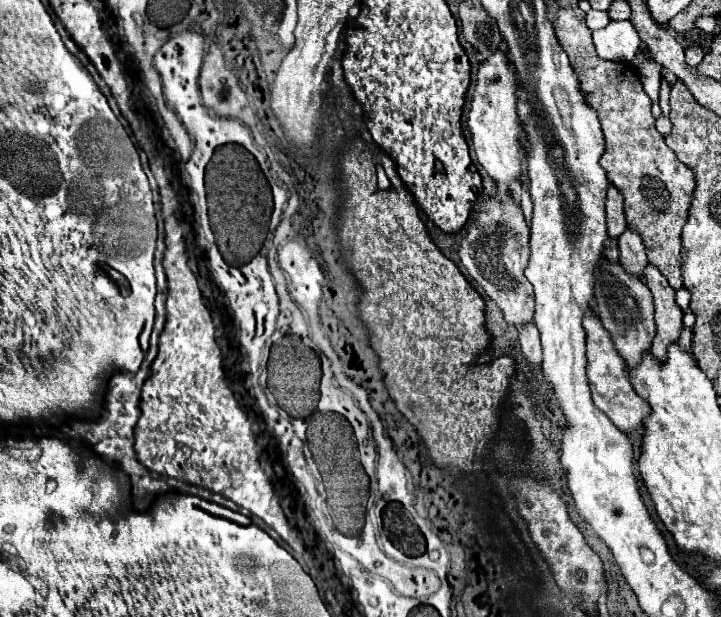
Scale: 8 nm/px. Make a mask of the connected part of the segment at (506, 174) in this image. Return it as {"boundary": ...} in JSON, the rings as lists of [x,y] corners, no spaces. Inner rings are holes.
{"boundary":[[[496,51],[490,61],[484,61],[478,67],[472,105],[468,111],[468,131],[474,145],[474,153],[480,165],[488,171],[488,175],[500,185],[510,187],[512,181],[520,181],[520,173],[524,171],[520,155],[522,151],[522,125],[516,113],[516,73],[508,63],[502,51]]]}

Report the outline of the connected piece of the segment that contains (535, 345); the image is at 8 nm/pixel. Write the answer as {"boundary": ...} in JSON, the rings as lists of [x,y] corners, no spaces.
{"boundary":[[[528,323],[528,325],[522,325],[518,331],[520,331],[518,341],[520,341],[522,353],[526,355],[528,361],[540,365],[542,363],[542,349],[540,349],[540,335],[538,335],[536,325]]]}

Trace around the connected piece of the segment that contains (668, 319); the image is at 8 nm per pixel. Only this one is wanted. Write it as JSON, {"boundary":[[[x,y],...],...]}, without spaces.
{"boundary":[[[644,267],[644,283],[652,291],[654,297],[654,323],[656,323],[656,337],[652,341],[652,353],[658,359],[664,359],[666,347],[672,341],[678,341],[682,331],[682,311],[674,301],[674,289],[668,285],[666,277],[654,267]]]}

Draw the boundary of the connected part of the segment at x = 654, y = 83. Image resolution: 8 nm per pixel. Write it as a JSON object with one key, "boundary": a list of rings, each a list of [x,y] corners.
{"boundary":[[[644,53],[636,55],[632,59],[632,65],[636,69],[636,73],[640,75],[640,81],[644,85],[644,91],[648,93],[648,97],[658,103],[658,91],[660,91],[660,79],[662,79],[662,65],[648,59]]]}

